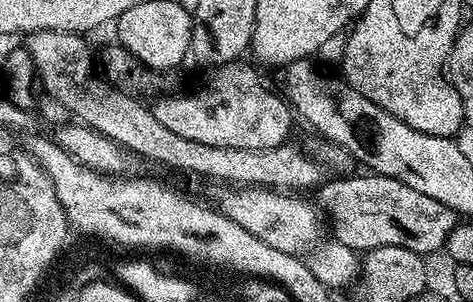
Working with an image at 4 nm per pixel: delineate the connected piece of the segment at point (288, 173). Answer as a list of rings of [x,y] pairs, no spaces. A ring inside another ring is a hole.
[[[35,31],[26,33],[23,37],[23,48],[31,55],[33,65],[37,69],[39,85],[48,96],[59,99],[63,107],[80,124],[99,131],[107,139],[111,139],[120,145],[122,149],[132,153],[139,153],[153,161],[159,161],[171,169],[183,169],[191,173],[199,173],[203,177],[214,177],[217,183],[228,183],[233,187],[242,185],[263,185],[280,189],[282,191],[313,191],[322,184],[321,177],[322,162],[304,153],[294,143],[286,143],[279,147],[267,147],[266,149],[240,149],[239,147],[207,147],[207,143],[195,143],[195,139],[183,139],[183,135],[175,135],[159,119],[155,119],[152,108],[144,100],[127,95],[106,81],[100,72],[95,71],[95,53],[89,50],[89,45],[84,36],[71,31]]]

